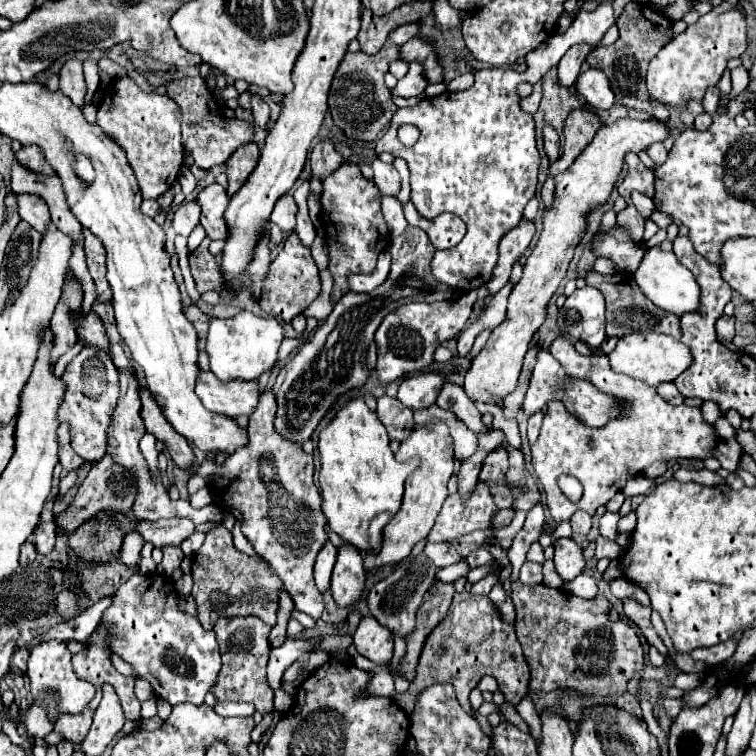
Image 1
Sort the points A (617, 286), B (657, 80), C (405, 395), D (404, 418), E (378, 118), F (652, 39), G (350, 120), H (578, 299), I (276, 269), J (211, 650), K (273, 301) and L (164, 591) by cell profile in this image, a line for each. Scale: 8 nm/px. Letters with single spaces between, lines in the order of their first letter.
A
B
C
D
E G
F
H
I K
J L

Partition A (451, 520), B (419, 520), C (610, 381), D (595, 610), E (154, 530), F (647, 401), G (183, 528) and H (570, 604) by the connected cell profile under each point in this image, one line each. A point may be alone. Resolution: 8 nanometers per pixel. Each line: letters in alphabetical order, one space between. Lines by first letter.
A
B
C F
D H
E G

